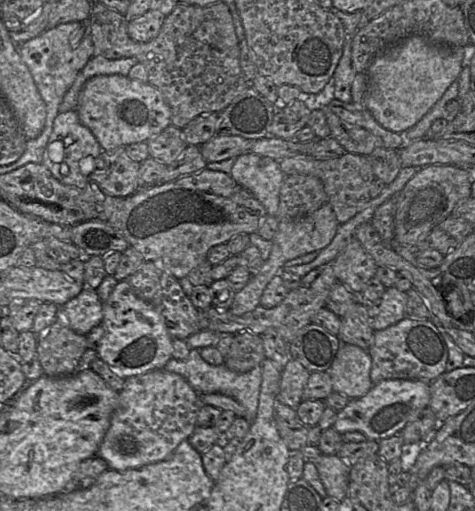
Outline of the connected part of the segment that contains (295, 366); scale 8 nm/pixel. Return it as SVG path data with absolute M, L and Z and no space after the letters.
M292 359L285 361L277 401L293 409L297 409L302 402L303 390L310 374L311 372L300 362Z

